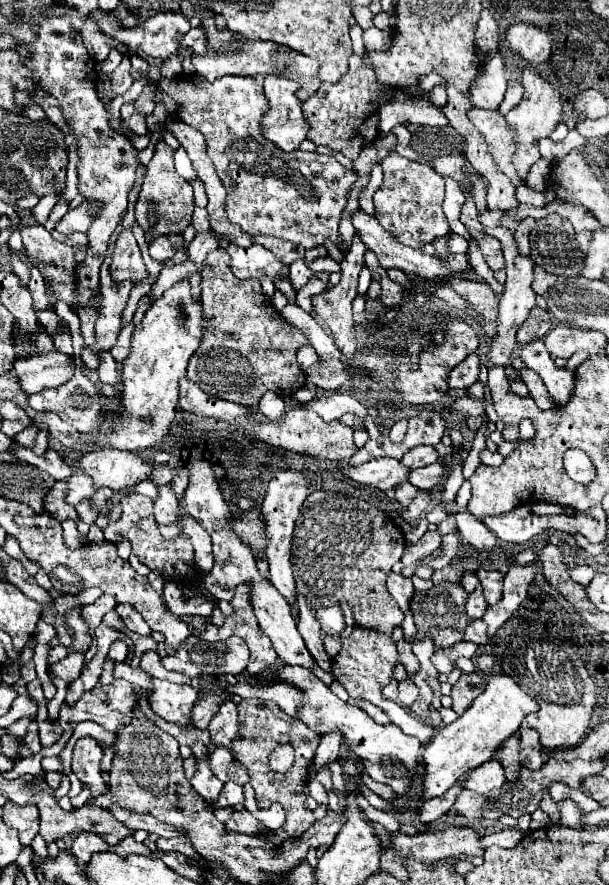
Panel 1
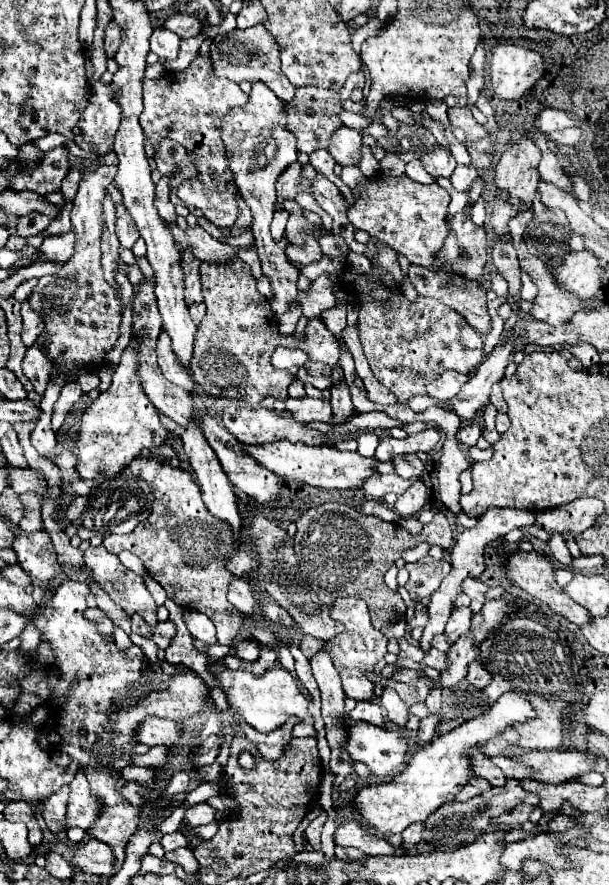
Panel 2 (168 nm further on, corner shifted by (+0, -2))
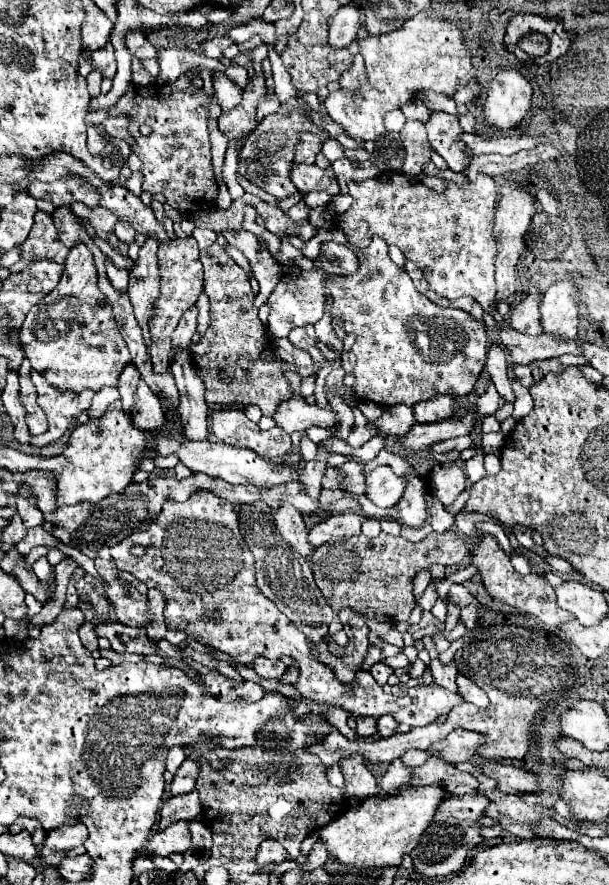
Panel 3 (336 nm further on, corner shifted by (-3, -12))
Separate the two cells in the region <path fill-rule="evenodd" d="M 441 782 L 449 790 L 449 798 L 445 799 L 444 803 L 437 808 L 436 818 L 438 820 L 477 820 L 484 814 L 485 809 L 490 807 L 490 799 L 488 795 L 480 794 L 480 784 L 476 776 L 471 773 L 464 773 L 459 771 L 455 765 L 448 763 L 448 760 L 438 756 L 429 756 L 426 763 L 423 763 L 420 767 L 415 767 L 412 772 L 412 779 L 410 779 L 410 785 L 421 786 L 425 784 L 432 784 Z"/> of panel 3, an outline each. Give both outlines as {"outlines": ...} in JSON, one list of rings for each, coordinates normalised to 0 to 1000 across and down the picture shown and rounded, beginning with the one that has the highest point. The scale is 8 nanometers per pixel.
{"outlines":[[[[704,854],[700,862],[681,867],[673,887],[691,888],[724,884],[739,898],[782,897],[788,895],[787,881],[773,873],[754,871],[736,859],[719,854]]],[[[788,895],[782,897],[739,898],[718,913],[713,928],[783,927],[795,920],[796,914],[805,912],[805,907],[801,898],[788,897]]]]}

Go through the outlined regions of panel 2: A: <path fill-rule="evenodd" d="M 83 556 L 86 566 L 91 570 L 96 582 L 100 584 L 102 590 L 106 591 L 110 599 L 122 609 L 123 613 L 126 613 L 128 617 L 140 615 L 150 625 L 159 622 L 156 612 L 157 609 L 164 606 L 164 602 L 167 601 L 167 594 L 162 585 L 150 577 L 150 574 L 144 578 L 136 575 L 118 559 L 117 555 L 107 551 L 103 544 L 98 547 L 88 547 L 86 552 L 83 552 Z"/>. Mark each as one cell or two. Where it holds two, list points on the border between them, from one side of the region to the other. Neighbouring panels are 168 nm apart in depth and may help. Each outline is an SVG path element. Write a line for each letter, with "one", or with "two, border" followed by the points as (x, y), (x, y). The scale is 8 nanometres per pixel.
A: two, border (144, 578), (145, 586), (159, 607)

